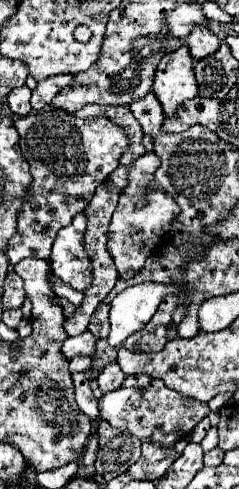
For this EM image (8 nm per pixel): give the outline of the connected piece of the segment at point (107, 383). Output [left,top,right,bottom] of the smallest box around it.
[98,363,124,393]

